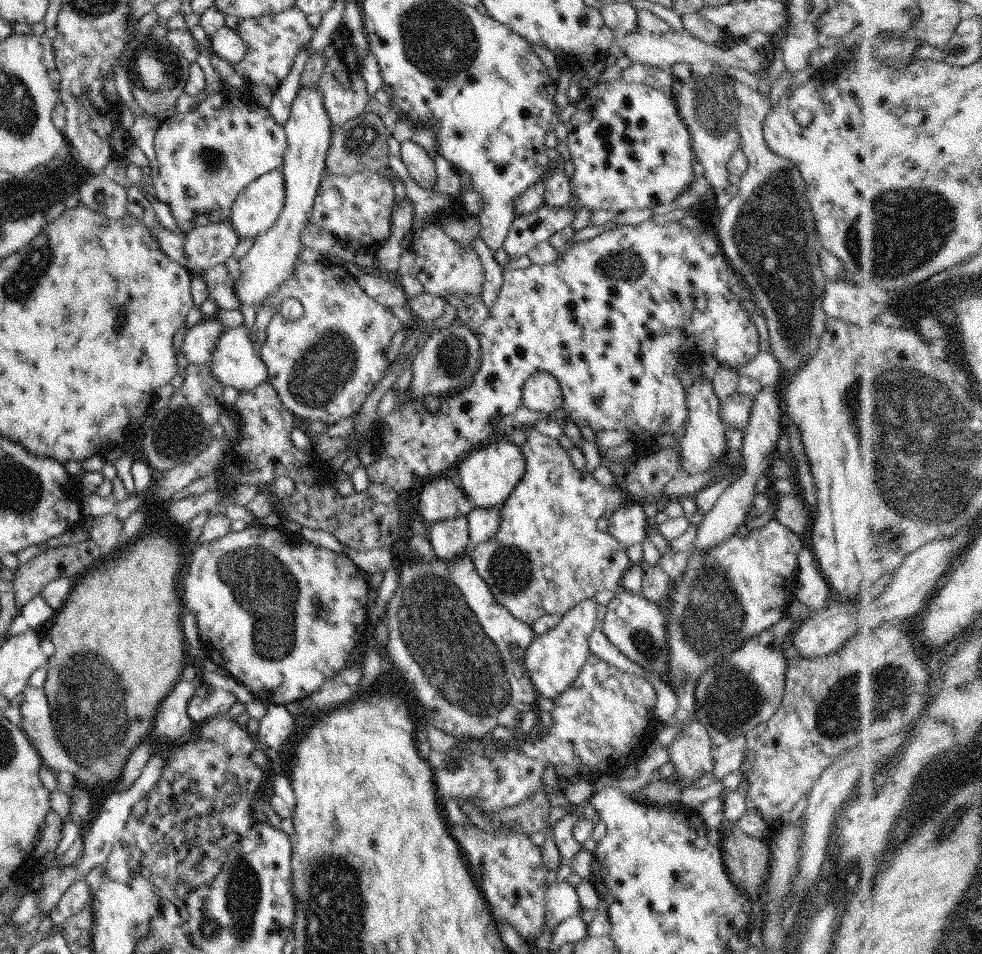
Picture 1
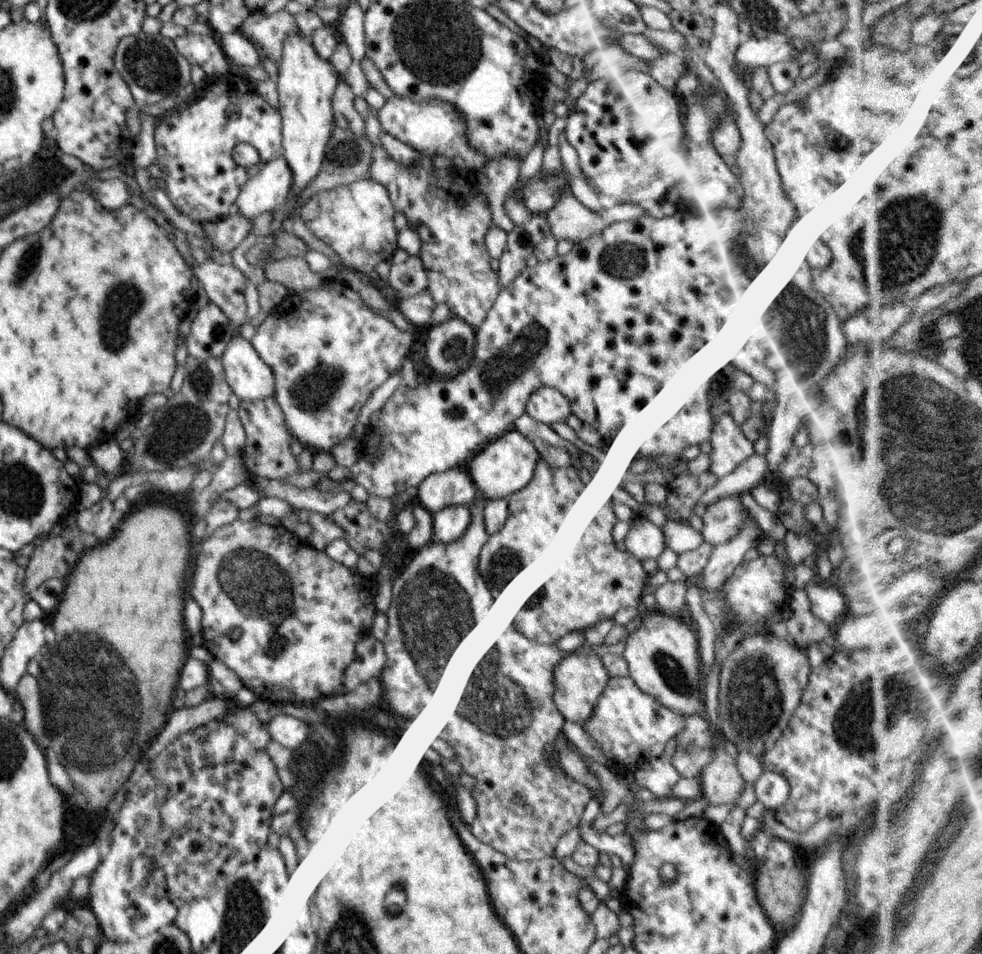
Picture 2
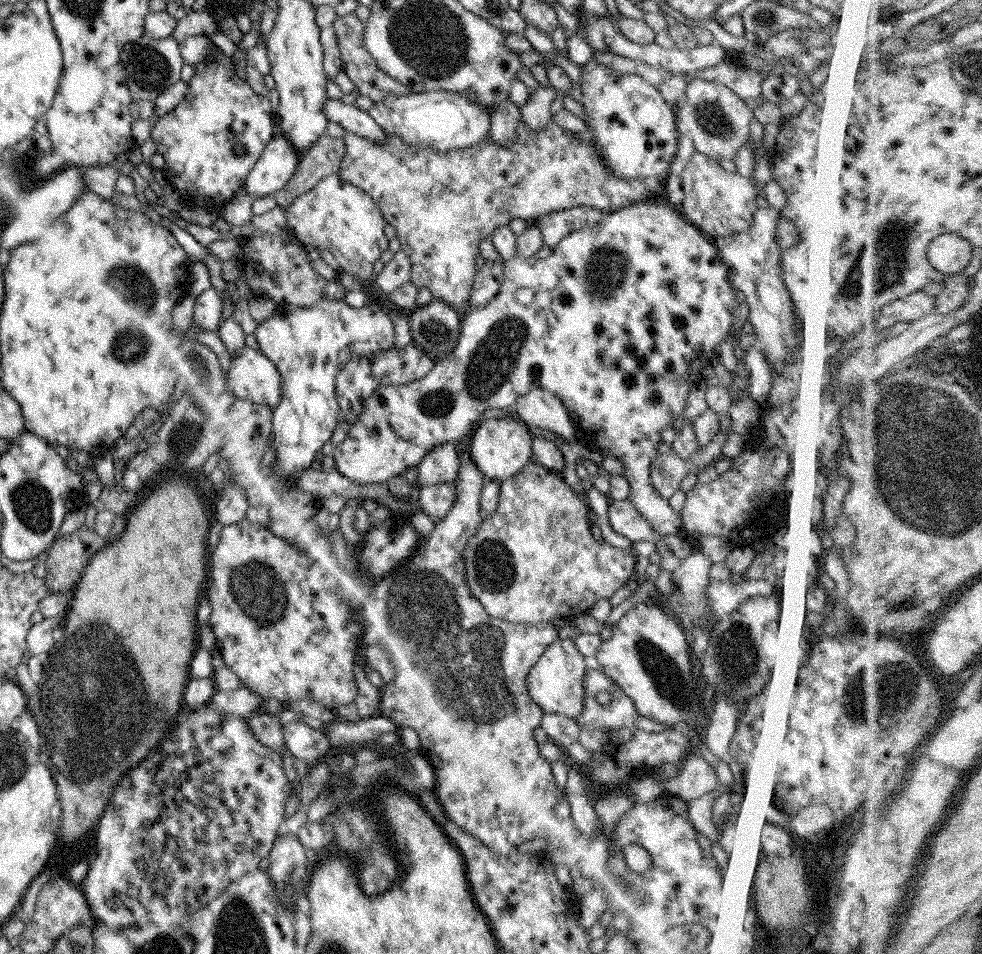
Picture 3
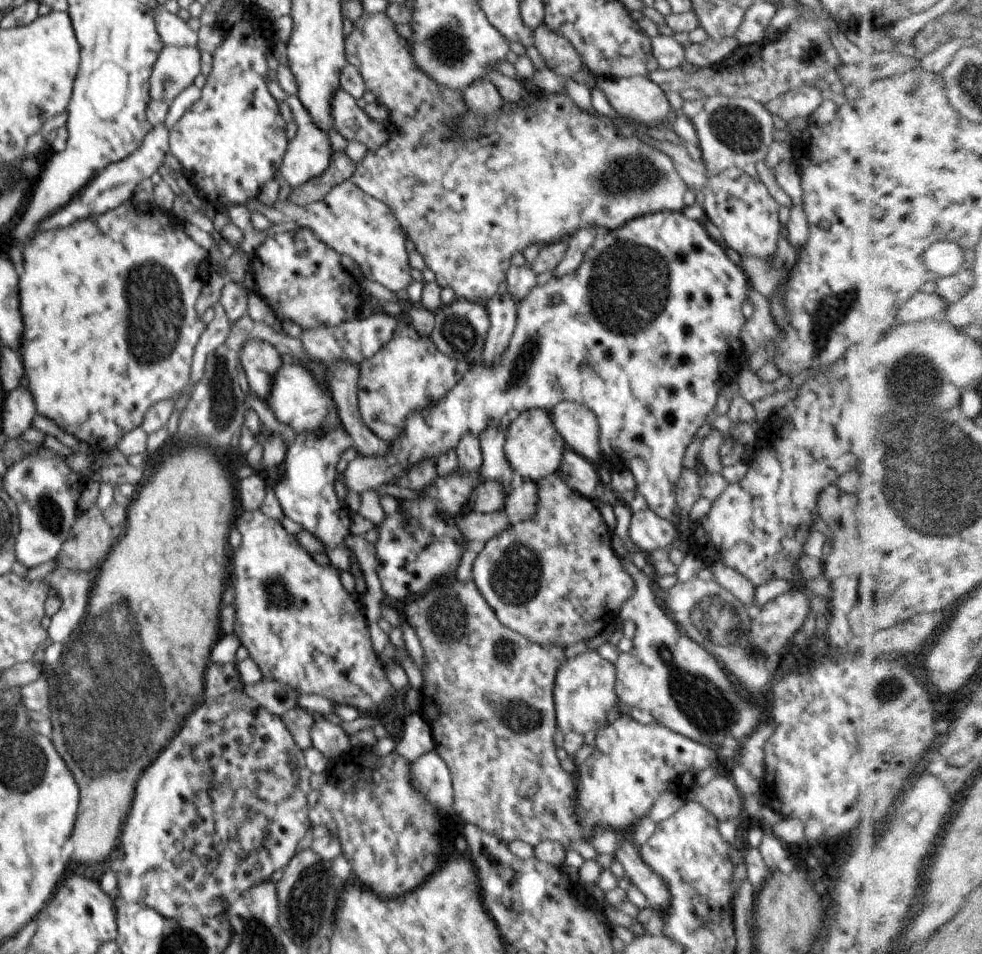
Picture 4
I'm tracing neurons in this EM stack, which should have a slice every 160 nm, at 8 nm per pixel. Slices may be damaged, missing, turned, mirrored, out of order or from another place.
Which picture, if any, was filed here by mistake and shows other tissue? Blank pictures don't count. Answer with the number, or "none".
none

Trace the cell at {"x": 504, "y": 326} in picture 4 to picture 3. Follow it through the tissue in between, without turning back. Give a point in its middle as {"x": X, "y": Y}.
{"x": 488, "y": 281}

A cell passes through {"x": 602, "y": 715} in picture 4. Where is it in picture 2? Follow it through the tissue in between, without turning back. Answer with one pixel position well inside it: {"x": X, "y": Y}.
{"x": 579, "y": 681}

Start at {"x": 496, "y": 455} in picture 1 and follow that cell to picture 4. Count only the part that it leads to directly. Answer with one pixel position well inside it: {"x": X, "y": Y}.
{"x": 536, "y": 449}

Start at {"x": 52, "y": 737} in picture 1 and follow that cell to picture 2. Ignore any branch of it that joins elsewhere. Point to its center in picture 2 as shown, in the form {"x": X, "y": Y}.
{"x": 27, "y": 693}

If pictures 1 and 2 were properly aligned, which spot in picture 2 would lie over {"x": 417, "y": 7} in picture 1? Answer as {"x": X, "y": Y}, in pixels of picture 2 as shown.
{"x": 413, "y": 7}

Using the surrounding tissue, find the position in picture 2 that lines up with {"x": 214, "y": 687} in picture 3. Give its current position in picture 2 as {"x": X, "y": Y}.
{"x": 219, "y": 682}

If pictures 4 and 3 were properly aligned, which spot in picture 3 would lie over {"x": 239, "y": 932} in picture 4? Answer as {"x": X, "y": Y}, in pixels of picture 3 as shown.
{"x": 225, "y": 934}

